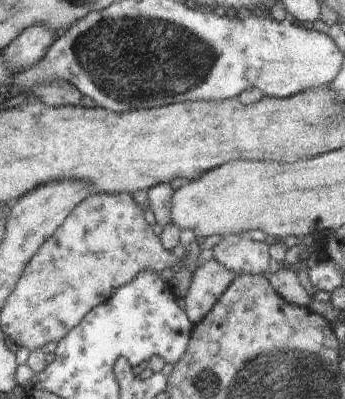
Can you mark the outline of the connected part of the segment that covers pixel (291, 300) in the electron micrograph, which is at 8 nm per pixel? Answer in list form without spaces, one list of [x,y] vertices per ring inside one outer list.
[[[283,265],[277,271],[265,270],[263,276],[289,304],[308,307],[313,300],[301,286],[297,274]]]

